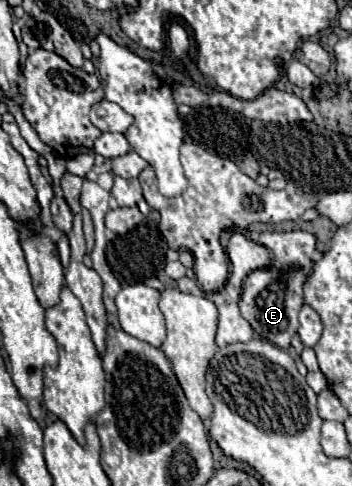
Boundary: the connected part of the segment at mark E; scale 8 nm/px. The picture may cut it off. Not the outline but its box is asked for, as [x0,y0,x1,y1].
[241,230,315,348]

